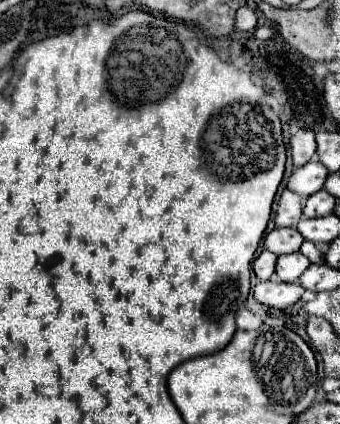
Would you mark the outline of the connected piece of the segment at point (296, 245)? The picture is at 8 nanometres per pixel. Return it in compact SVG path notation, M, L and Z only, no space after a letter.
M286 227L286 229L274 229L268 233L266 237L266 249L276 253L276 255L284 255L284 253L296 253L302 245L302 235L294 229L294 227Z

